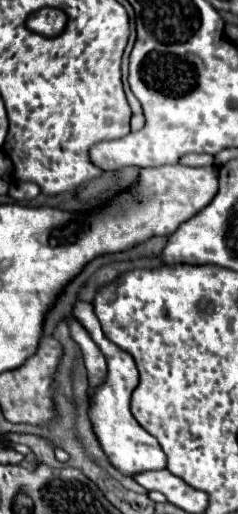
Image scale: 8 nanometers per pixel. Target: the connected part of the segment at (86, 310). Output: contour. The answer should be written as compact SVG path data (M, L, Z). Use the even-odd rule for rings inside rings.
M76 300L72 314L78 318L78 322L88 330L92 340L98 344L98 348L104 352L106 364L108 364L108 376L104 378L104 384L100 388L94 388L90 392L90 406L88 406L88 418L92 422L94 434L108 456L110 464L120 470L124 476L136 476L140 472L148 470L160 470L166 466L166 454L162 452L160 444L156 442L154 436L150 436L132 416L130 412L130 396L132 390L138 384L138 370L134 364L134 358L118 348L114 342L110 342L106 336L100 334L100 322L92 318L92 306L84 300Z

